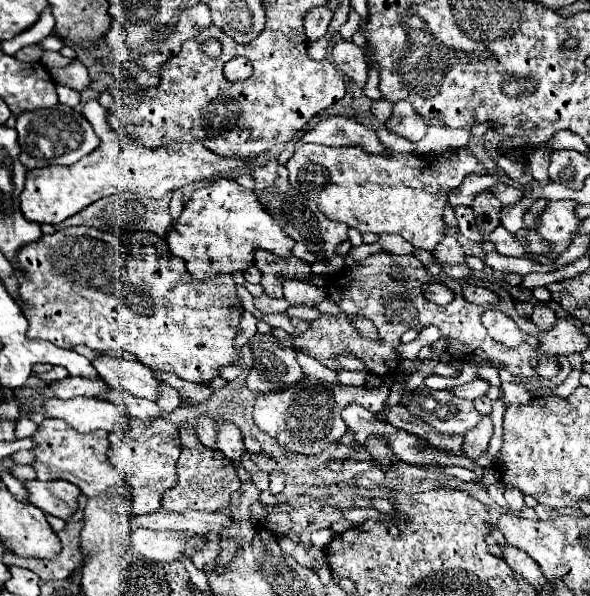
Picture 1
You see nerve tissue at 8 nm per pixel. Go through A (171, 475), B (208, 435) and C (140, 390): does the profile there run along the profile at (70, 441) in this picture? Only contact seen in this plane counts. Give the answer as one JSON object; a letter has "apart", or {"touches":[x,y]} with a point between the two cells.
{"A":{"touches":[113,464]},"B":"apart","C":"apart"}

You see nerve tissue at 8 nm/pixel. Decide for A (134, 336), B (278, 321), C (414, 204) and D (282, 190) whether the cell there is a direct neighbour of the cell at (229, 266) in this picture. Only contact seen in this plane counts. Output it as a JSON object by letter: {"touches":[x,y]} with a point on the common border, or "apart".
{"A":{"touches":[187,268]},"B":"apart","C":"apart","D":{"touches":[275,219]}}

